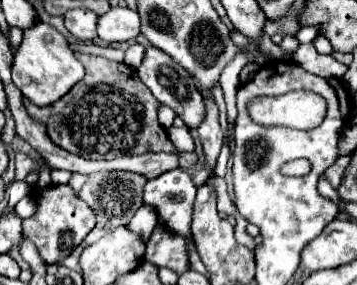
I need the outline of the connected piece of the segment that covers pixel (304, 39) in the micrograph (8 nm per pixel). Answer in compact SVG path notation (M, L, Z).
M307 26L302 27L296 34L296 38L299 43L309 43L314 40L315 37L319 35L318 26Z

